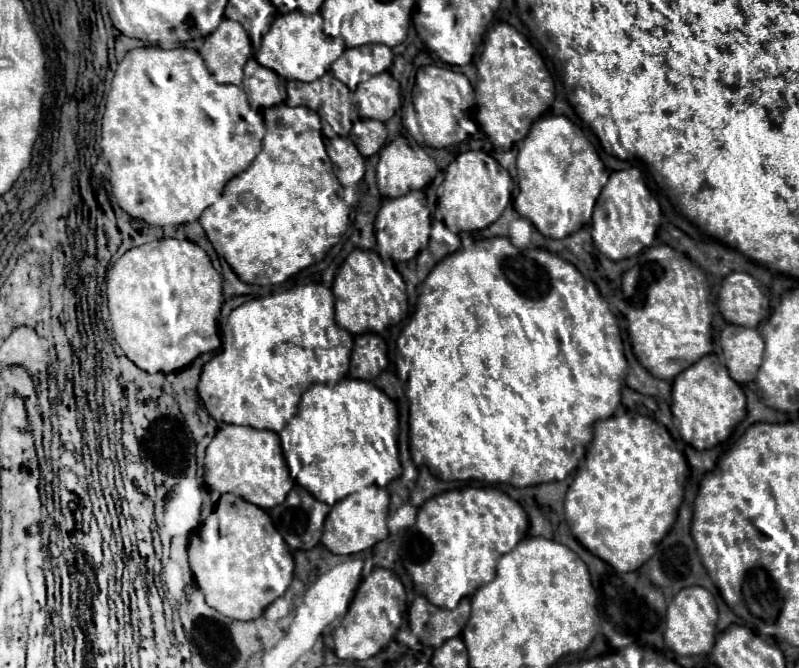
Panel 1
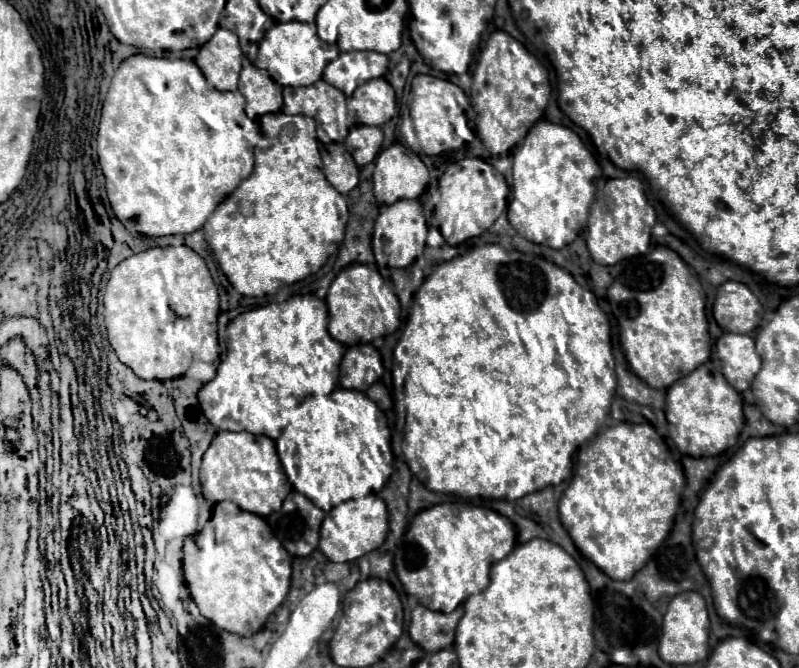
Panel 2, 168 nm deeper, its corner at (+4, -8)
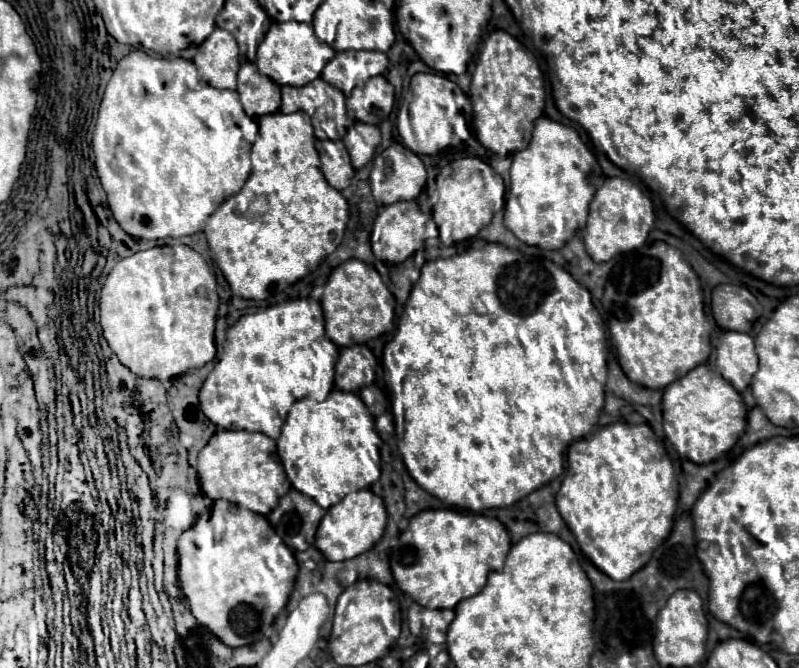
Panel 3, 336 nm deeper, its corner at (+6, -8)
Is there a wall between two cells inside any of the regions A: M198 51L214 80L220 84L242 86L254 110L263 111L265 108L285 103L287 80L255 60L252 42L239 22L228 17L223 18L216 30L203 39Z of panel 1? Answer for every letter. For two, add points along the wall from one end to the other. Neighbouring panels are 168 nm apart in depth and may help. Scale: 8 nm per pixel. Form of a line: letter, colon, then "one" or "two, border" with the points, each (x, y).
A: two, border (253, 56), (242, 68), (242, 85)

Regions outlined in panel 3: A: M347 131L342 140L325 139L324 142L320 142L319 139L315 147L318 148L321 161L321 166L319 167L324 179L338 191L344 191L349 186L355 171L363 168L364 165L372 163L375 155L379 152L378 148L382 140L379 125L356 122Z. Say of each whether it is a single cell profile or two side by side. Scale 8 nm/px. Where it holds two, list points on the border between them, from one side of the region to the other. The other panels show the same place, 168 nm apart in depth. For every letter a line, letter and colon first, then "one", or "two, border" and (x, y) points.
A: two, border (341, 140), (349, 155), (351, 166), (355, 170)

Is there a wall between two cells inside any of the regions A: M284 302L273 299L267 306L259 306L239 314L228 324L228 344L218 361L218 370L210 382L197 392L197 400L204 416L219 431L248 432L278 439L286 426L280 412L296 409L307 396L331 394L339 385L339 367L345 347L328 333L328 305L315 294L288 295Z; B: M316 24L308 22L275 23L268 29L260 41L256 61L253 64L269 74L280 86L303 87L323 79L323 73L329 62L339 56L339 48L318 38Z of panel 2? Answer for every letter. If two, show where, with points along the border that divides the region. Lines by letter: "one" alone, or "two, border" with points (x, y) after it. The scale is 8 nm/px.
A: one
B: one

